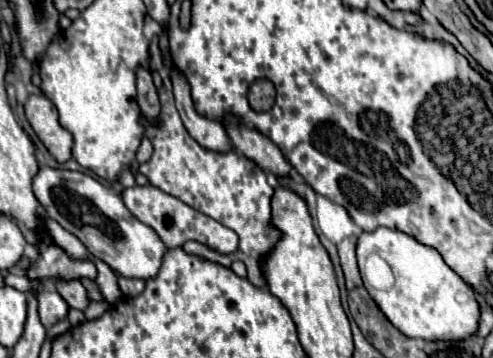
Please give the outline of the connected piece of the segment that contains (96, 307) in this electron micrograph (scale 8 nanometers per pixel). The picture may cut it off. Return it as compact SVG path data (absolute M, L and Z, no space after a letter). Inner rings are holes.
M91 301L88 308L84 311L86 320L93 320L100 317L109 309L110 305L105 301Z

